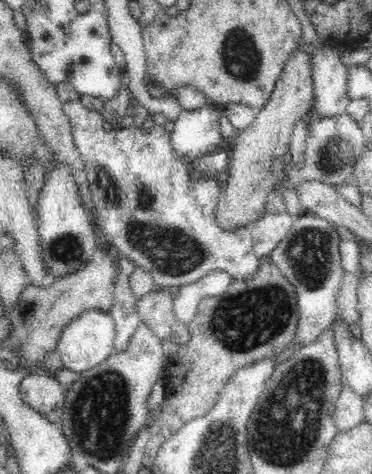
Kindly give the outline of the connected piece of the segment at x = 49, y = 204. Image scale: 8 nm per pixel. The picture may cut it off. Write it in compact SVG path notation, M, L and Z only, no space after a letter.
M67 163L52 164L47 170L47 178L36 202L38 211L37 234L40 236L41 257L50 276L67 276L94 256L97 249L95 221L87 215L81 201L79 185L73 179L71 167Z

